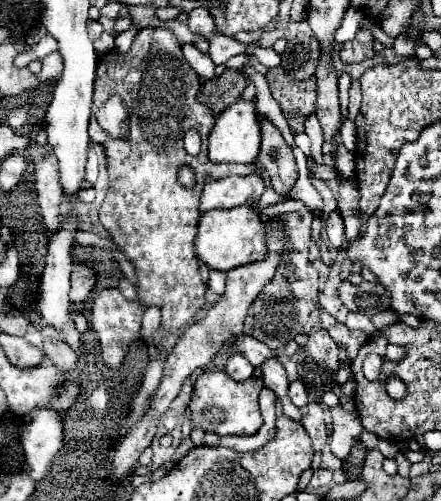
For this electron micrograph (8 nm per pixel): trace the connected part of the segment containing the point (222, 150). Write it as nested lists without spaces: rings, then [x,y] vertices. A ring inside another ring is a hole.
[[[238,99],[218,119],[210,133],[208,155],[214,163],[254,163],[260,151],[260,121],[256,113],[256,101]]]

